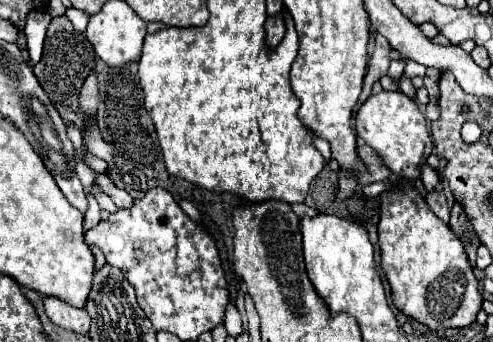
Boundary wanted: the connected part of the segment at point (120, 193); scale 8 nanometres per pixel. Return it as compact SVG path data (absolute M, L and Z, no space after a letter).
M100 174L98 176L98 184L102 186L102 190L116 202L116 206L118 208L130 208L132 206L132 202L134 202L134 198L126 192L126 190L120 190L120 188L116 188L110 180L108 180L108 176L106 174Z

